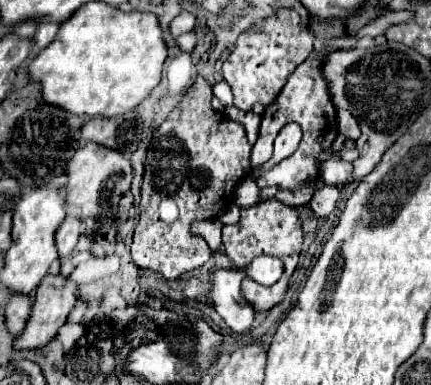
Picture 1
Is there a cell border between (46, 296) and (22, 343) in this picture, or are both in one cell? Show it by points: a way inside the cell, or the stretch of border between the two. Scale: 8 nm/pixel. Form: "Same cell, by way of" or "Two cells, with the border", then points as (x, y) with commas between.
Same cell, by way of (33, 321)

